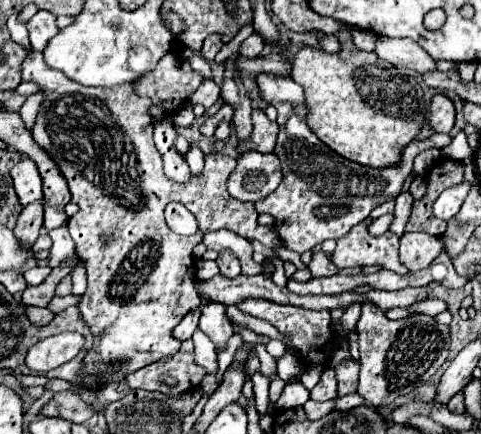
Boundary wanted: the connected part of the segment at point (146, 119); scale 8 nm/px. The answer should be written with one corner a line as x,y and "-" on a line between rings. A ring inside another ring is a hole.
30,51
24,59
22,81
40,85
44,101
38,109
32,137
54,159
60,173
68,181
72,201
80,207
80,211
72,219
68,219
68,229
72,239
76,241
76,253
88,271
88,289
80,299
80,313
82,317
86,317
86,323
94,331
94,347
90,355
84,357
84,381
88,387
98,387
112,379
124,381
126,373
176,355
182,343
172,337
172,331
192,307
200,305
200,297
194,289
196,267
192,251
202,239
200,235
176,235
166,225
164,209
170,201
186,203
186,207
196,215
202,231
230,229
240,237
260,241
270,251
276,251
284,245
274,227
264,227
258,223
258,211
254,209
254,203
242,203
228,193
228,177
236,169
236,159
220,153
206,155
204,173
200,177
192,177
188,187
178,187
178,183
170,181
164,175
162,157
152,139
154,125
152,117
148,115
150,99
134,95
132,83
126,83
126,87
110,89
74,83
60,71
46,67
40,51
-
100,231
118,231
118,235
112,243
102,243

